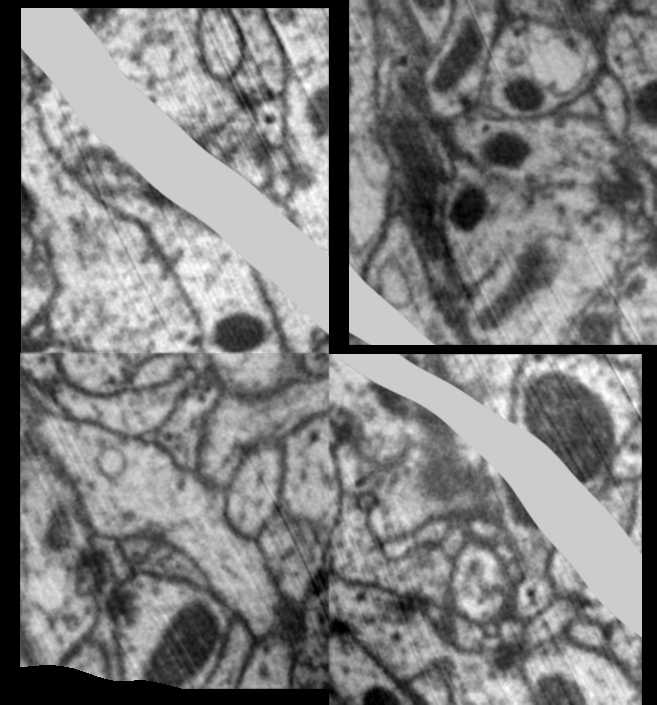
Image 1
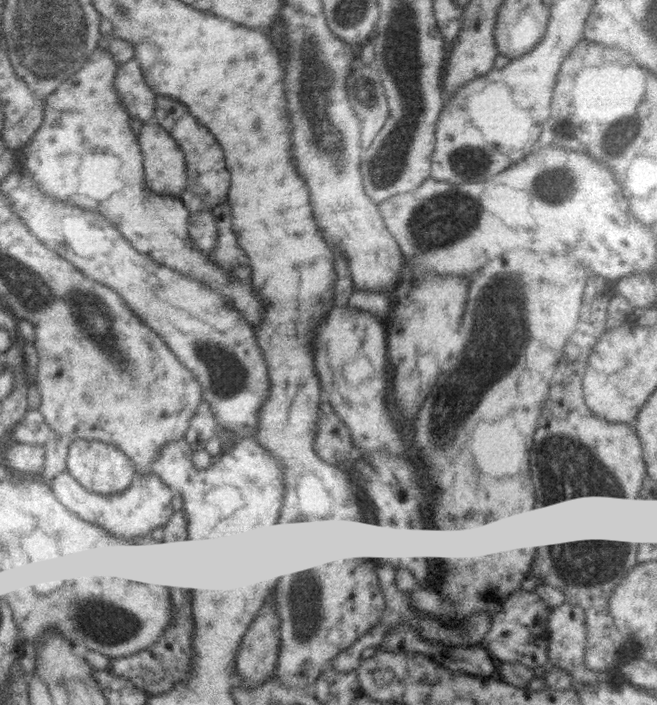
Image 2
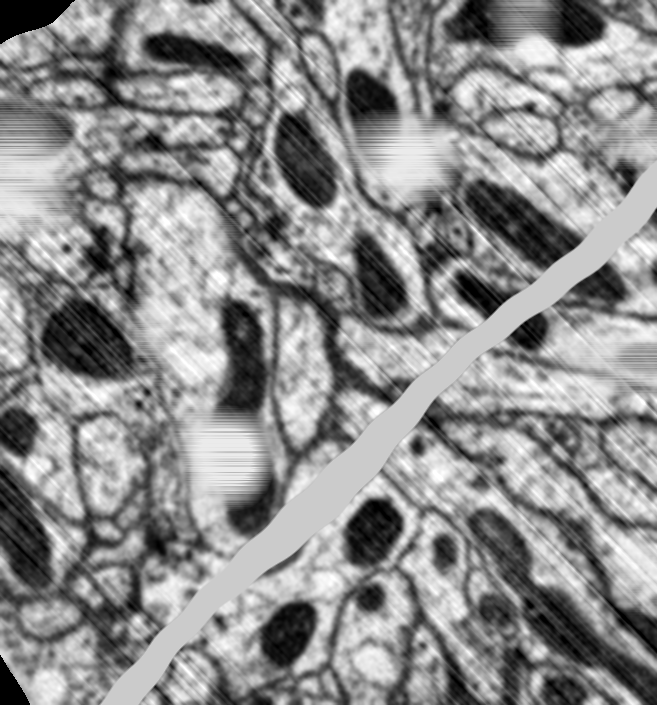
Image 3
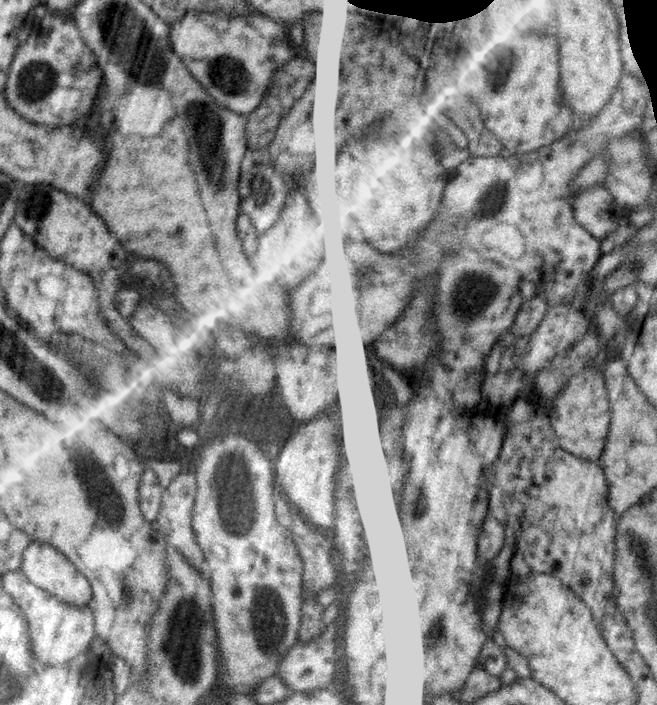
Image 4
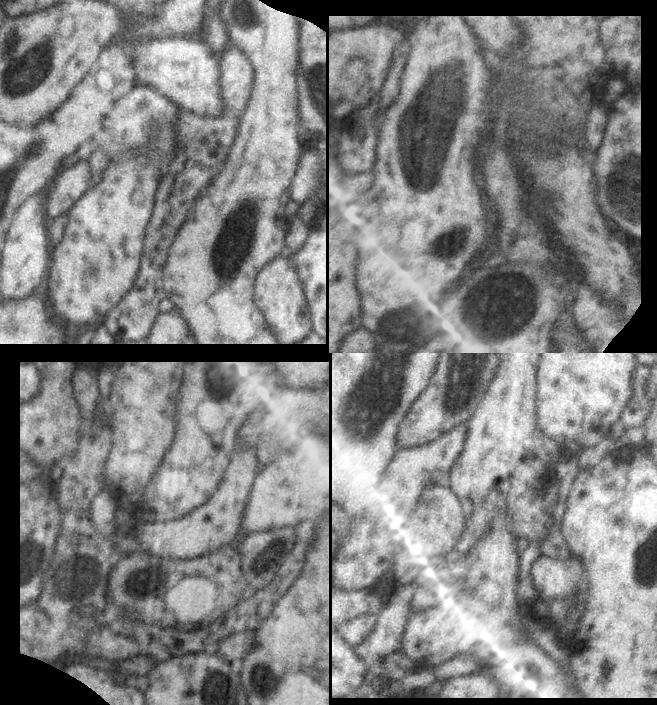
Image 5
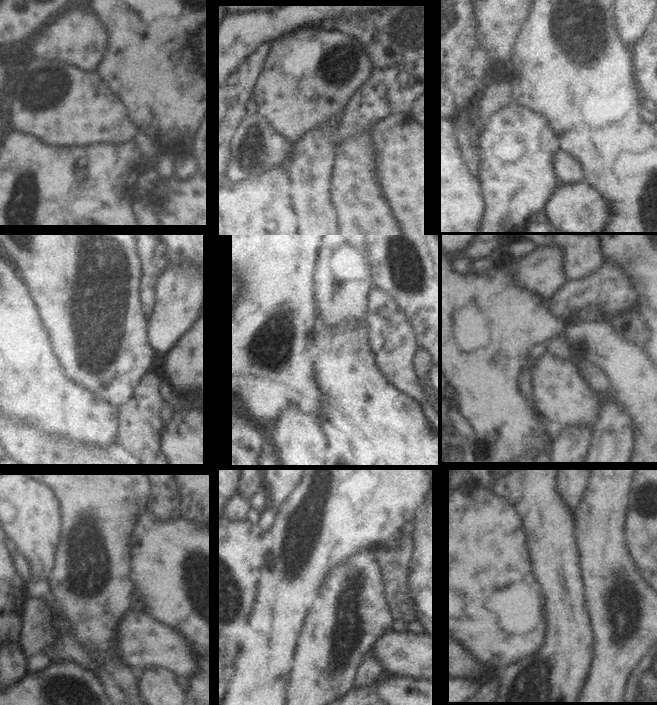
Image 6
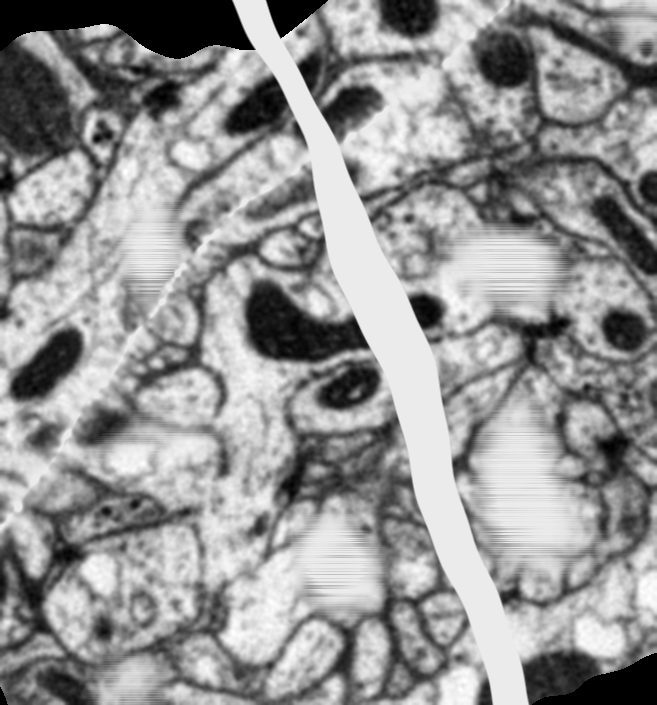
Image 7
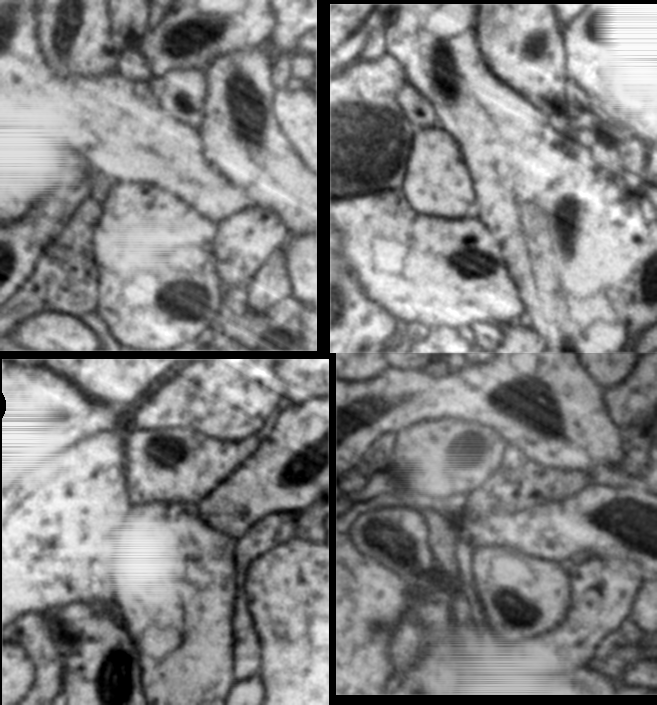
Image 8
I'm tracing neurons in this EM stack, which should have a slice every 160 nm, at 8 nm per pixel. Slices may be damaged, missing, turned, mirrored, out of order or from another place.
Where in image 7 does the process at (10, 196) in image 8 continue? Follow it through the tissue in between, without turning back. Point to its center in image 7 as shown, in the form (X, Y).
(187, 398)

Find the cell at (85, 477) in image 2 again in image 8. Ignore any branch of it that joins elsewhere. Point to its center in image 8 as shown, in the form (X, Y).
(436, 182)

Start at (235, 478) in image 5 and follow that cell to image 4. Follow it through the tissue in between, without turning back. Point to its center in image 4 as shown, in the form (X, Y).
(360, 174)

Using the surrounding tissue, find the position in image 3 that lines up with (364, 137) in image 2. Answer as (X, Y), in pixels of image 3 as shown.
(482, 583)

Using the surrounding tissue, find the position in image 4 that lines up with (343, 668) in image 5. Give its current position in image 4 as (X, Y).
(612, 270)

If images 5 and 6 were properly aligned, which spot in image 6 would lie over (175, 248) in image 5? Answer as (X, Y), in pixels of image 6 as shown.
(142, 494)

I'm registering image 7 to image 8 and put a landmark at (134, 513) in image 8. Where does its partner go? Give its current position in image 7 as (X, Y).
(411, 66)

